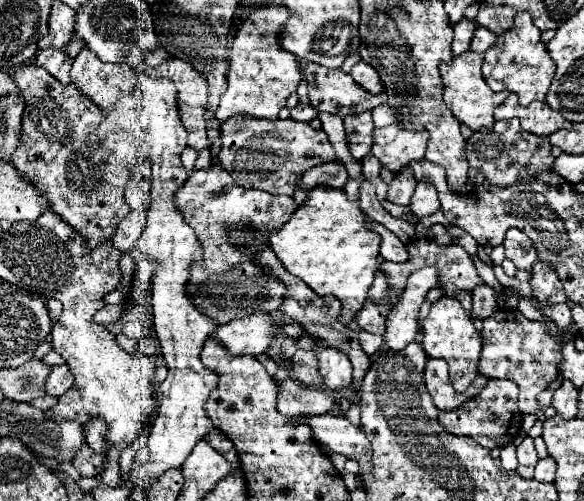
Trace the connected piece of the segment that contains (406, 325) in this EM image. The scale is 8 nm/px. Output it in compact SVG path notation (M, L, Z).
M423 267L407 279L397 307L391 311L391 315L387 315L385 321L387 331L383 335L383 343L391 351L401 351L411 341L415 341L415 335L419 331L419 307L425 301L427 291L437 283L439 281L435 267Z

